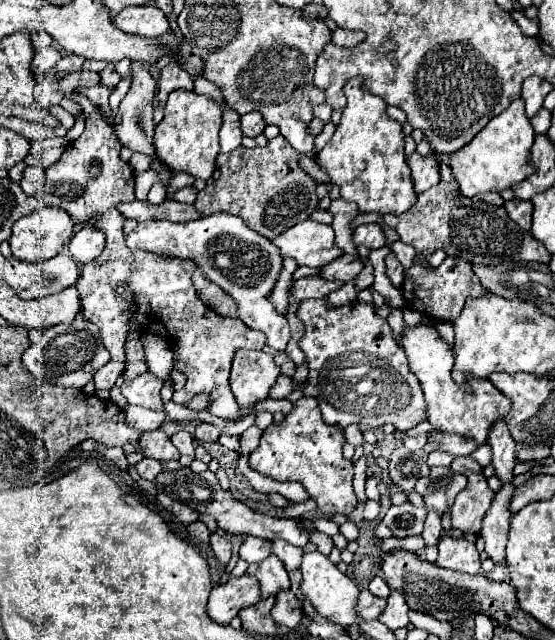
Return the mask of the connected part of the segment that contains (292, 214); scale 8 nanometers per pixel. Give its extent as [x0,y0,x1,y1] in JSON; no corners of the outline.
[194,135,318,239]

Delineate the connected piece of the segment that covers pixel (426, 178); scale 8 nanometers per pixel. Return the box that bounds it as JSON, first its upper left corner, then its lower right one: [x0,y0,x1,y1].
[406,151,440,193]

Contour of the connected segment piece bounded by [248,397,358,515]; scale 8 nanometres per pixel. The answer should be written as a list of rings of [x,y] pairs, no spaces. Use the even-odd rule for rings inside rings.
[[[302,397],[294,403],[292,411],[280,421],[272,423],[260,439],[260,445],[252,451],[248,465],[250,469],[274,479],[274,481],[298,481],[304,485],[308,495],[316,501],[318,509],[326,515],[352,513],[358,499],[352,489],[354,465],[344,459],[342,445],[346,437],[342,429],[326,425],[320,415],[316,399]]]

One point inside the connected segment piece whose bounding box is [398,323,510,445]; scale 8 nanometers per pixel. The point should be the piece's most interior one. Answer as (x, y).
(451, 408)

